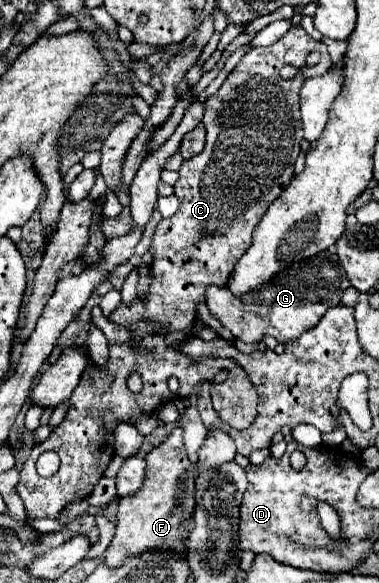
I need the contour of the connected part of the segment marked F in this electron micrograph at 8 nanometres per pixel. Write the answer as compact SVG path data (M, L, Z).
M175 427L171 435L151 449L145 457L145 479L139 491L125 495L117 505L115 537L109 543L103 563L107 567L121 567L127 557L139 557L145 551L169 551L173 555L187 555L187 537L191 531L191 517L195 507L195 465L187 459L181 427Z

